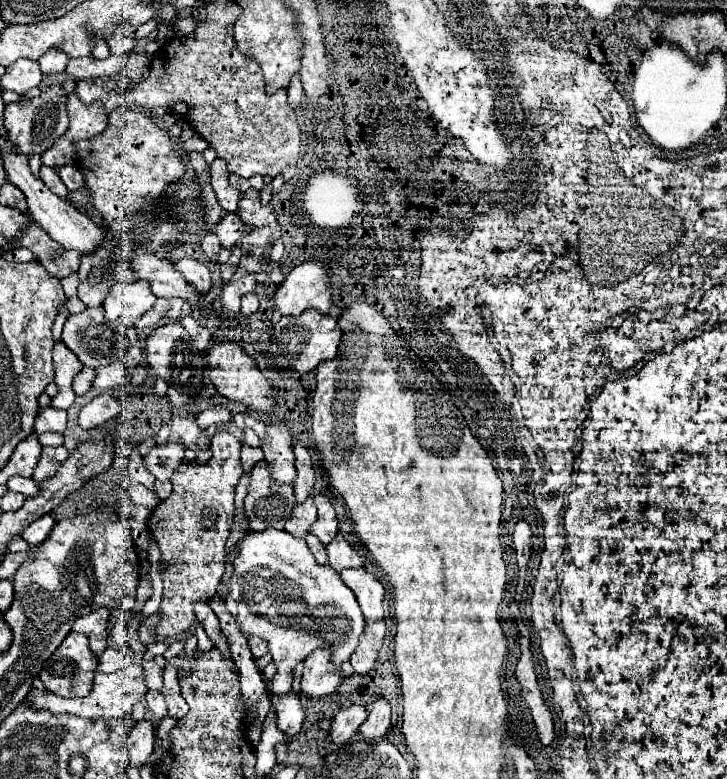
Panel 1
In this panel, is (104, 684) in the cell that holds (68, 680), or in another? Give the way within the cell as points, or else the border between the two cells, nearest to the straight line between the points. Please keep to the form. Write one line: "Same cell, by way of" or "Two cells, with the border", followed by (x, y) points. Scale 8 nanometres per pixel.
Two cells, with the border (93, 686), (93, 679), (95, 673), (98, 672)

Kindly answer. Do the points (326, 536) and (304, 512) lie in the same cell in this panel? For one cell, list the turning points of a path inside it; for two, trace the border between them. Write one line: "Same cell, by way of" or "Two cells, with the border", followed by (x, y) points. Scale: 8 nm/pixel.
Two cells, with the border (310, 534), (311, 525), (313, 525), (313, 523), (317, 521), (318, 517), (318, 509), (316, 508), (313, 498)

